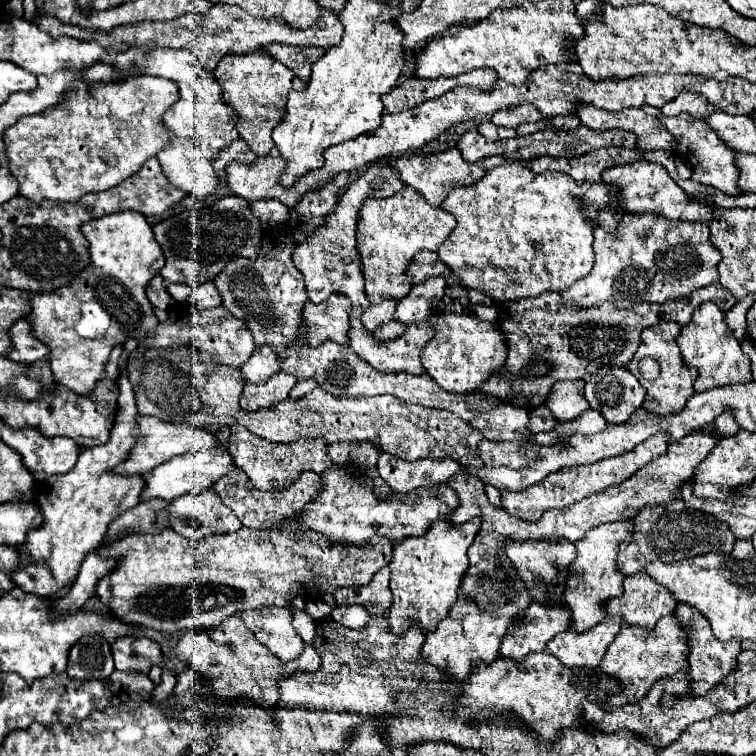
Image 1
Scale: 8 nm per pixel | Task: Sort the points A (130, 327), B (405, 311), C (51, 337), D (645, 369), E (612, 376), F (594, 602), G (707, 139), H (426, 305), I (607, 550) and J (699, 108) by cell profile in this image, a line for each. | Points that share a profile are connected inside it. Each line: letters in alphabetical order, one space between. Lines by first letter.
A C
B H
D
E
F I
G
J

